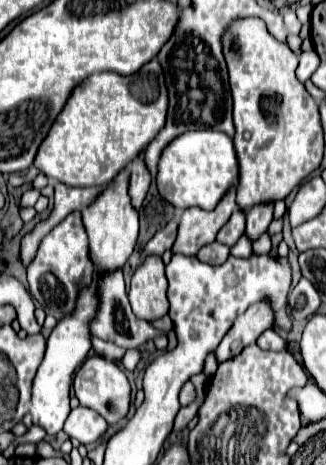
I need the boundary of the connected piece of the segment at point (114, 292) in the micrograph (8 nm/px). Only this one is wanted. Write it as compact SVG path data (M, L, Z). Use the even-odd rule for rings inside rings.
M116 270L114 274L106 274L106 278L100 278L98 280L98 290L100 290L100 312L98 312L98 318L92 322L92 334L96 332L98 338L114 342L124 350L140 348L140 346L144 346L146 342L150 342L158 336L166 336L166 332L158 330L152 324L148 324L144 320L138 320L134 316L134 312L130 308L130 302L128 302L122 270Z

